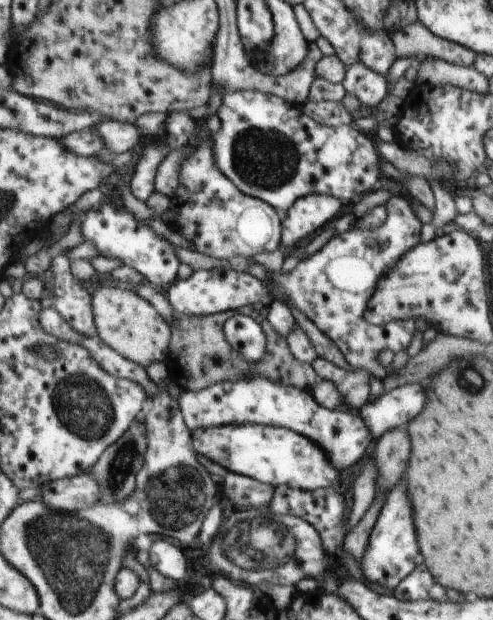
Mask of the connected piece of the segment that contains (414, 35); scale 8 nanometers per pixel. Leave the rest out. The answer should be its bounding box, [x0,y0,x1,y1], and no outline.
[391,22,476,67]

